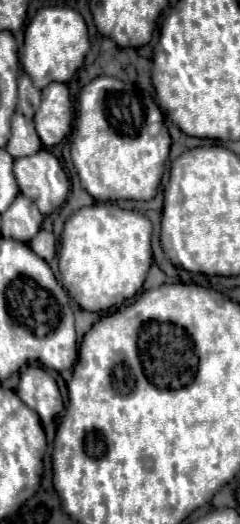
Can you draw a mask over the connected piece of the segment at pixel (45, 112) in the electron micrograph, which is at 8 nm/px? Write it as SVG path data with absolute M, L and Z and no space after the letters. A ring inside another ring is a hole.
M50 83L42 89L42 105L34 115L36 131L44 147L60 143L72 129L72 101L66 83Z

